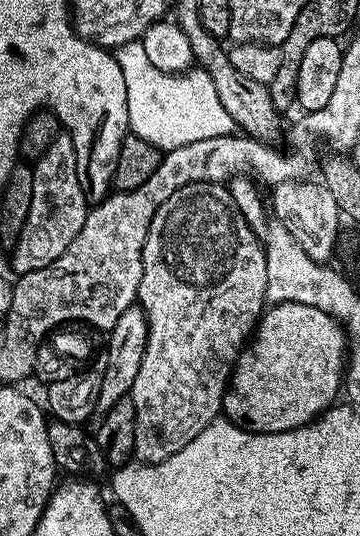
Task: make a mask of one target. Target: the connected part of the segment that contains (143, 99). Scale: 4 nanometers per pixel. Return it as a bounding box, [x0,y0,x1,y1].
[116,43,235,153]

